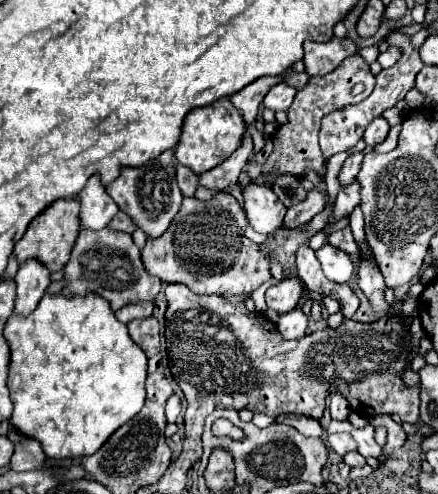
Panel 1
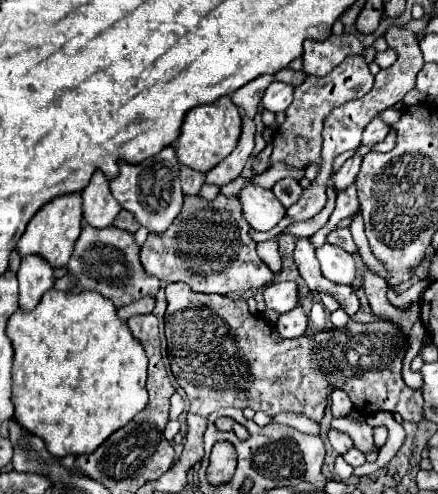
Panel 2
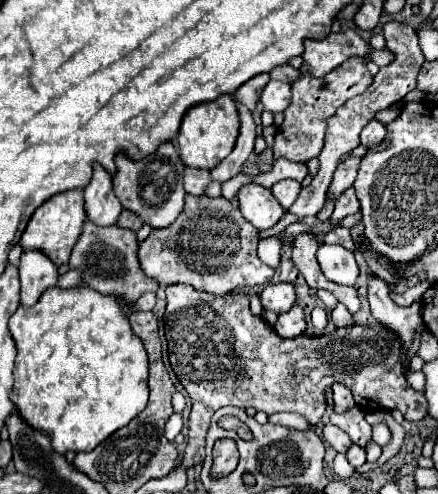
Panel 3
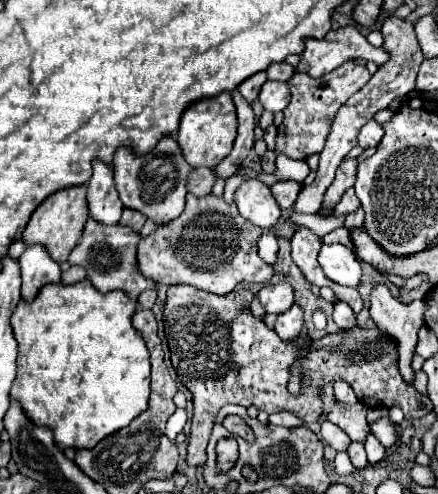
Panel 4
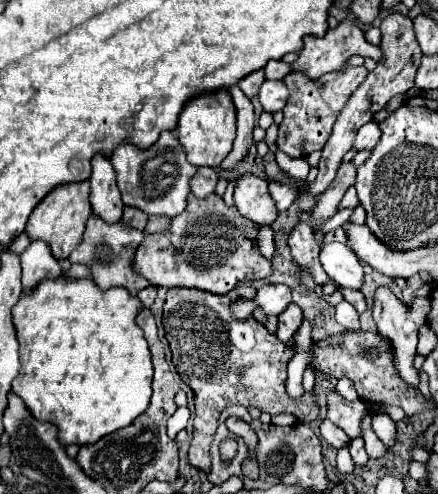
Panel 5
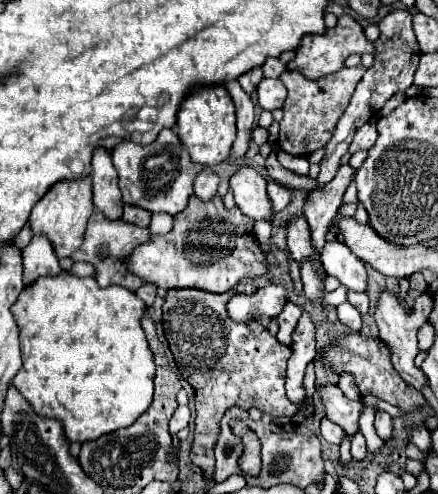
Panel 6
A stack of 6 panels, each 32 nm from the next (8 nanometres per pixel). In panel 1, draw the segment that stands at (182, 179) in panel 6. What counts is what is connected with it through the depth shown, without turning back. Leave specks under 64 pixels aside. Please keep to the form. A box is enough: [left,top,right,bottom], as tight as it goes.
[106,150,182,238]

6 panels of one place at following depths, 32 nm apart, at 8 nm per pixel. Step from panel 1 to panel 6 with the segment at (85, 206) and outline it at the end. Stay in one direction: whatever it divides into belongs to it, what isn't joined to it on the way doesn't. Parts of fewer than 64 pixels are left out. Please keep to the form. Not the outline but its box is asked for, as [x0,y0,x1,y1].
[92,148,122,220]

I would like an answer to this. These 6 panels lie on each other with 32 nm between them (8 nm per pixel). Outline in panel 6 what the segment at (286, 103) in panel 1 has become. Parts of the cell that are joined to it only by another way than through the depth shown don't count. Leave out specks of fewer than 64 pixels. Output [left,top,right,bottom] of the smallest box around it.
[256,78,286,110]

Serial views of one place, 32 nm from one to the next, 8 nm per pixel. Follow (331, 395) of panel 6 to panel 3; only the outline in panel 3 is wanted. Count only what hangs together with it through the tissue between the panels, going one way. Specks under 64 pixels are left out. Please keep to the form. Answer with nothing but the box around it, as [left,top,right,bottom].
[330,404,372,448]

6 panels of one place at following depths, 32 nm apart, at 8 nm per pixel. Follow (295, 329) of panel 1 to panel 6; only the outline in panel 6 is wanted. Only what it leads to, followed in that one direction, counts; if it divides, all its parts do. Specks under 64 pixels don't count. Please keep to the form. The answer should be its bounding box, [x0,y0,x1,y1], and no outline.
[276,302,302,346]

